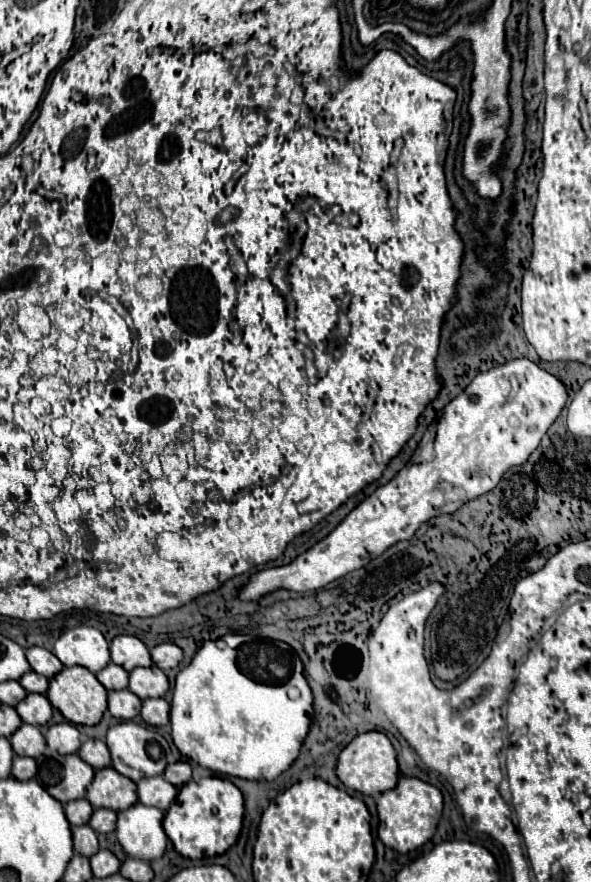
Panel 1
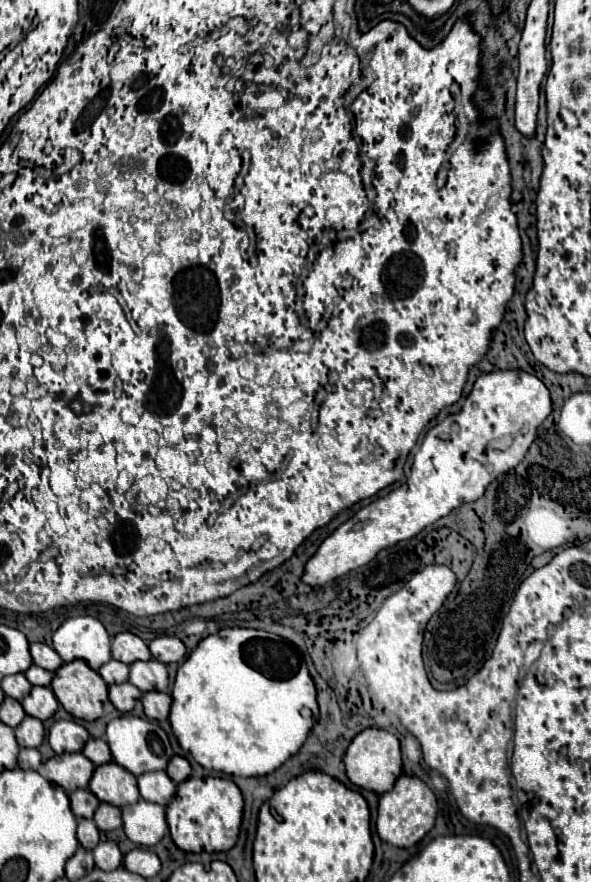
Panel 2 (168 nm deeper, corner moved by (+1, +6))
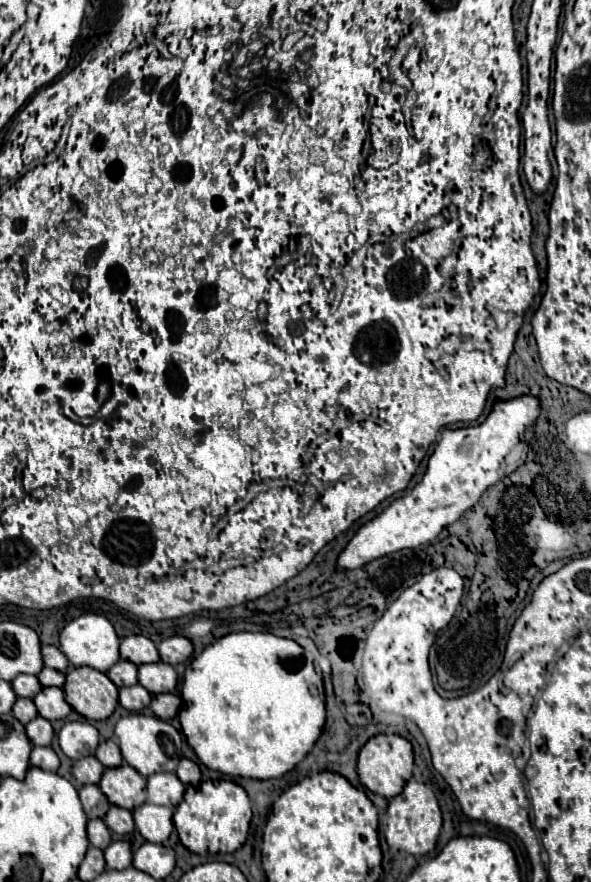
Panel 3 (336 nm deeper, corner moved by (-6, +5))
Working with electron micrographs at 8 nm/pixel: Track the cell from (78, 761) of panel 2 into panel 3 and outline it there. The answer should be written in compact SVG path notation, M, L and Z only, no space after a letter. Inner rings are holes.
M86 756L72 764L72 776L74 776L76 786L98 784L102 772L104 772L104 766L96 760L96 756Z

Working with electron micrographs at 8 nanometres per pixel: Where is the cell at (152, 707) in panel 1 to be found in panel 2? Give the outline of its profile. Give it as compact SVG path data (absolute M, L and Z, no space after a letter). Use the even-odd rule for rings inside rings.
M145 693L143 695L143 707L145 707L145 715L155 719L155 721L163 721L169 717L169 709L171 709L171 695L169 693Z

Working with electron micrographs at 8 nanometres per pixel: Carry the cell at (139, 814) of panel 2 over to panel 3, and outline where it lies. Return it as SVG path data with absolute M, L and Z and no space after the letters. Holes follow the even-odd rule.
M142 804L140 808L132 810L136 830L142 834L144 840L152 844L164 844L174 830L172 824L172 808L156 806L156 804Z

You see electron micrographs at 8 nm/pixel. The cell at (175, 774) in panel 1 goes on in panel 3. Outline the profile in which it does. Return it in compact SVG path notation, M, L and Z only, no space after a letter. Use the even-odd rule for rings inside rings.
M182 758L182 760L178 762L176 776L180 778L182 784L198 784L198 782L200 782L200 768L198 768L192 760Z

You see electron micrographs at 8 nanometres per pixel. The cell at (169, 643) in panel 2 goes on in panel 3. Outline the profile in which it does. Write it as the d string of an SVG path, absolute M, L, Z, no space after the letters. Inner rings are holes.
M174 636L174 638L166 638L160 642L158 646L160 658L166 664L180 664L186 662L192 656L192 642L184 636Z

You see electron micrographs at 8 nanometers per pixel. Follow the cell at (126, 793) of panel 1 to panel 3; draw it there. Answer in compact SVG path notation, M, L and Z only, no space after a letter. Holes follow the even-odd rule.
M128 764L106 768L100 780L100 790L106 794L110 804L126 810L134 810L146 802L144 788L146 788L146 778L140 776Z

